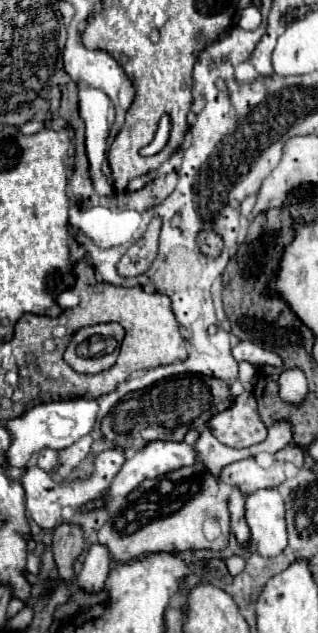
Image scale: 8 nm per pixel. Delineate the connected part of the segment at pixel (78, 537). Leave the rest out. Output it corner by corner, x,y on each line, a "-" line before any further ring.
60,523
54,529
52,549
54,549
56,567
58,567
58,577
62,581
68,581
68,579
74,577
72,563
82,553
82,547
84,547
84,535
82,535
82,527
80,525

